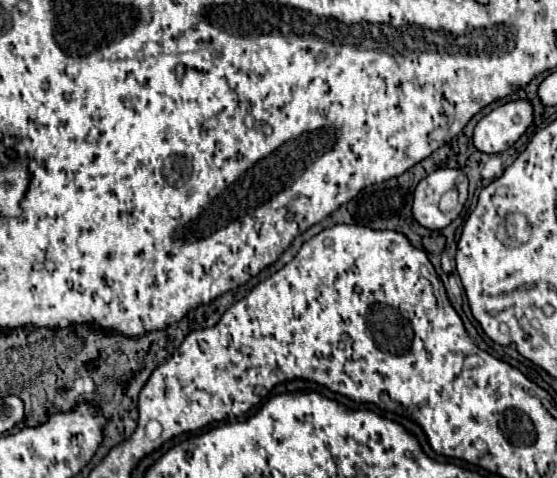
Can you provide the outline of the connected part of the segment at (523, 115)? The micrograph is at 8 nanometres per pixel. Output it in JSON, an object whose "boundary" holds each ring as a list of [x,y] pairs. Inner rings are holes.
{"boundary":[[[508,101],[484,115],[474,129],[474,147],[482,153],[500,153],[512,147],[534,119],[532,103]]]}

